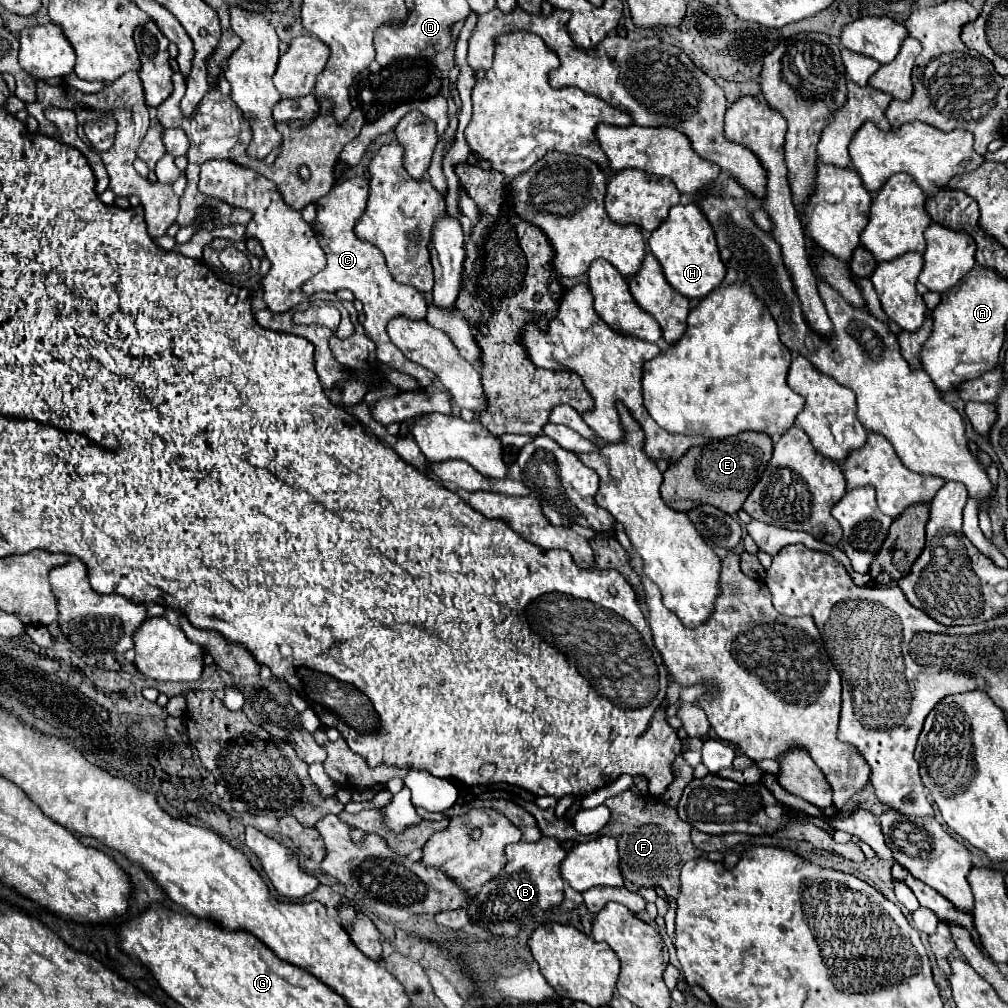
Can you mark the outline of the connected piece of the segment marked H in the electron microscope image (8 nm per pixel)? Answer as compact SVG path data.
M695 204L673 206L667 220L651 234L649 248L657 256L667 282L687 298L707 296L725 278L725 264L719 258L713 228Z

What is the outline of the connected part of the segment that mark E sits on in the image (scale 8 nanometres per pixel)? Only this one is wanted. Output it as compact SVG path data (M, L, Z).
M737 434L733 438L709 440L707 444L693 446L665 470L661 496L673 510L679 512L711 504L727 514L735 514L757 484L757 470L765 470L771 452L773 442L767 434Z

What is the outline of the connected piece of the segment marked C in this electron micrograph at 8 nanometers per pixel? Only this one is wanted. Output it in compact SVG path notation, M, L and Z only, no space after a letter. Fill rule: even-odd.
M353 176L353 178L349 178L341 184L335 184L325 198L317 200L317 204L315 204L317 218L313 222L313 232L319 240L319 246L327 254L327 266L317 276L309 278L301 286L301 290L307 296L317 294L317 292L335 292L335 290L341 290L341 288L351 290L353 296L363 302L363 310L365 310L365 316L367 316L367 322L363 322L363 328L365 328L367 336L377 346L377 360L385 362L387 366L391 366L399 372L411 374L425 388L433 382L433 374L427 368L421 368L421 366L409 362L401 354L401 350L391 344L385 326L393 316L399 316L399 314L409 316L409 318L425 318L427 304L425 304L425 298L419 290L413 290L413 286L399 284L391 278L391 272L385 264L383 254L373 244L369 244L365 240L359 240L355 236L353 226L355 226L355 220L365 210L367 196L369 196L369 180L361 178L361 176Z

